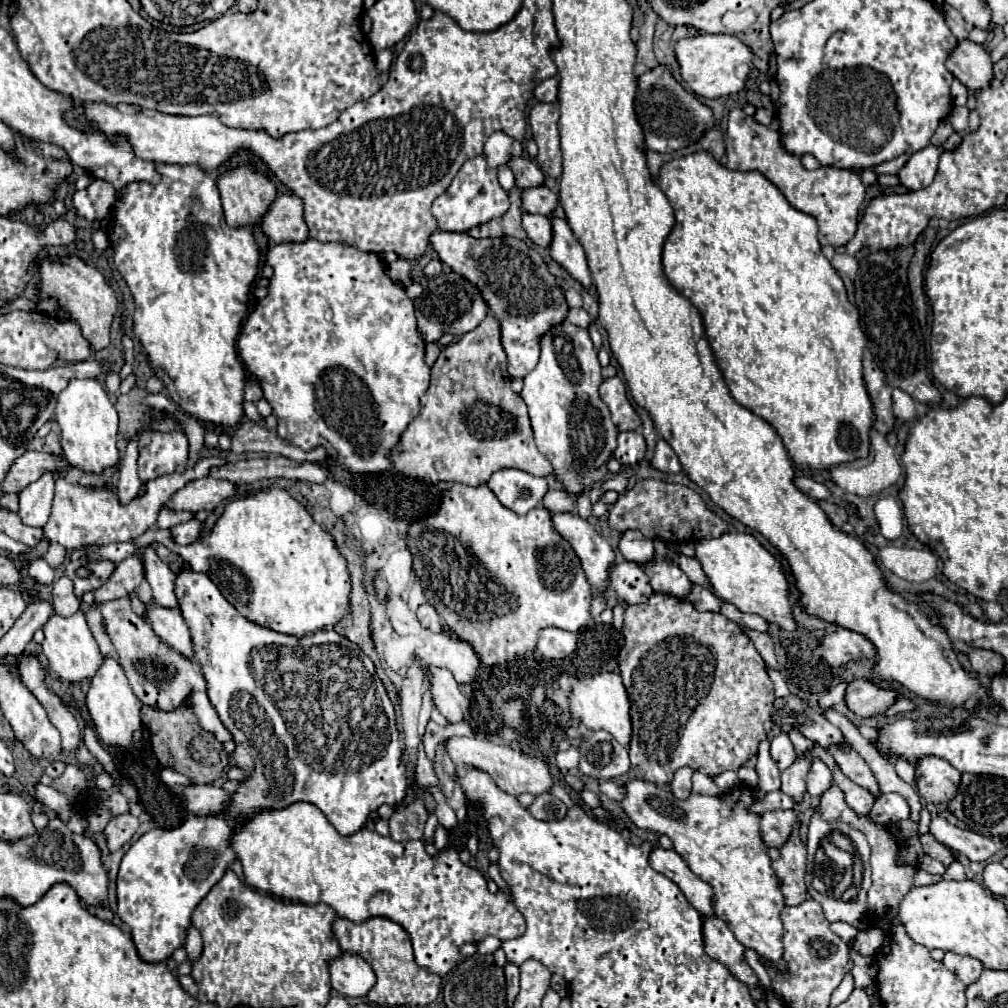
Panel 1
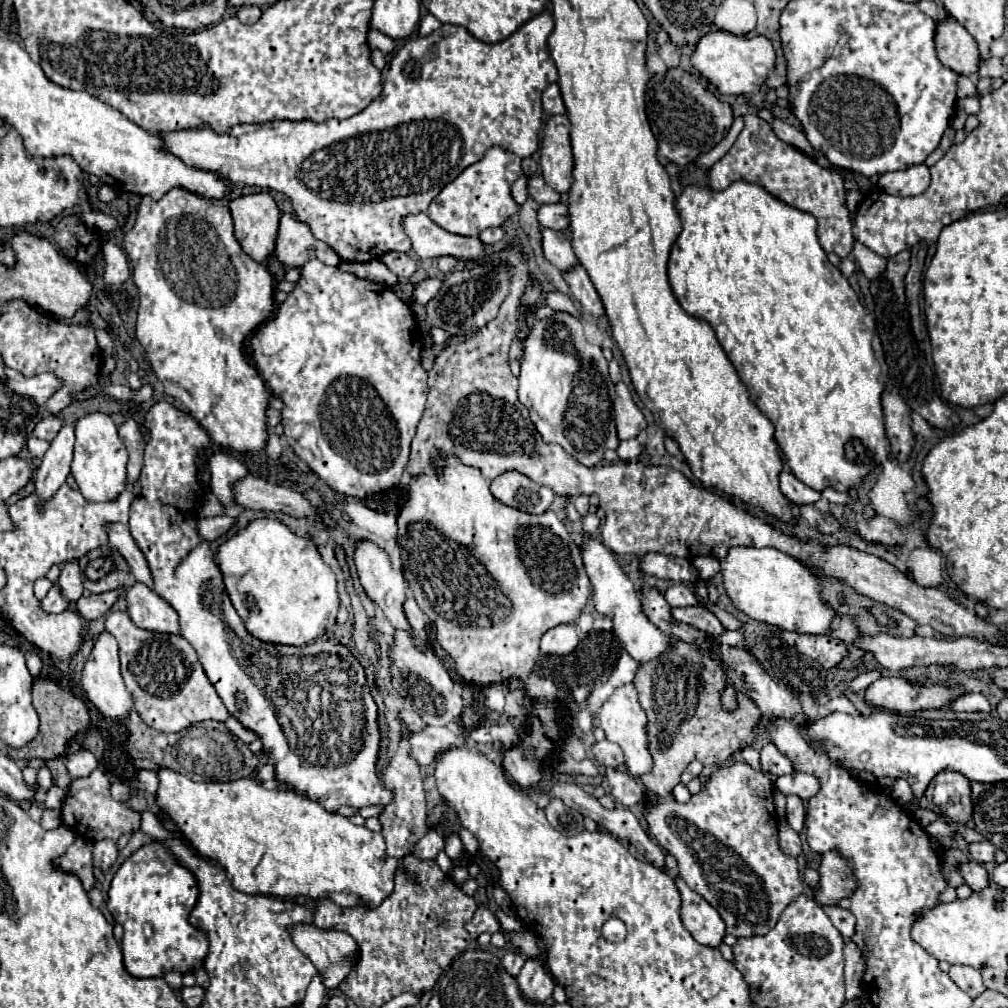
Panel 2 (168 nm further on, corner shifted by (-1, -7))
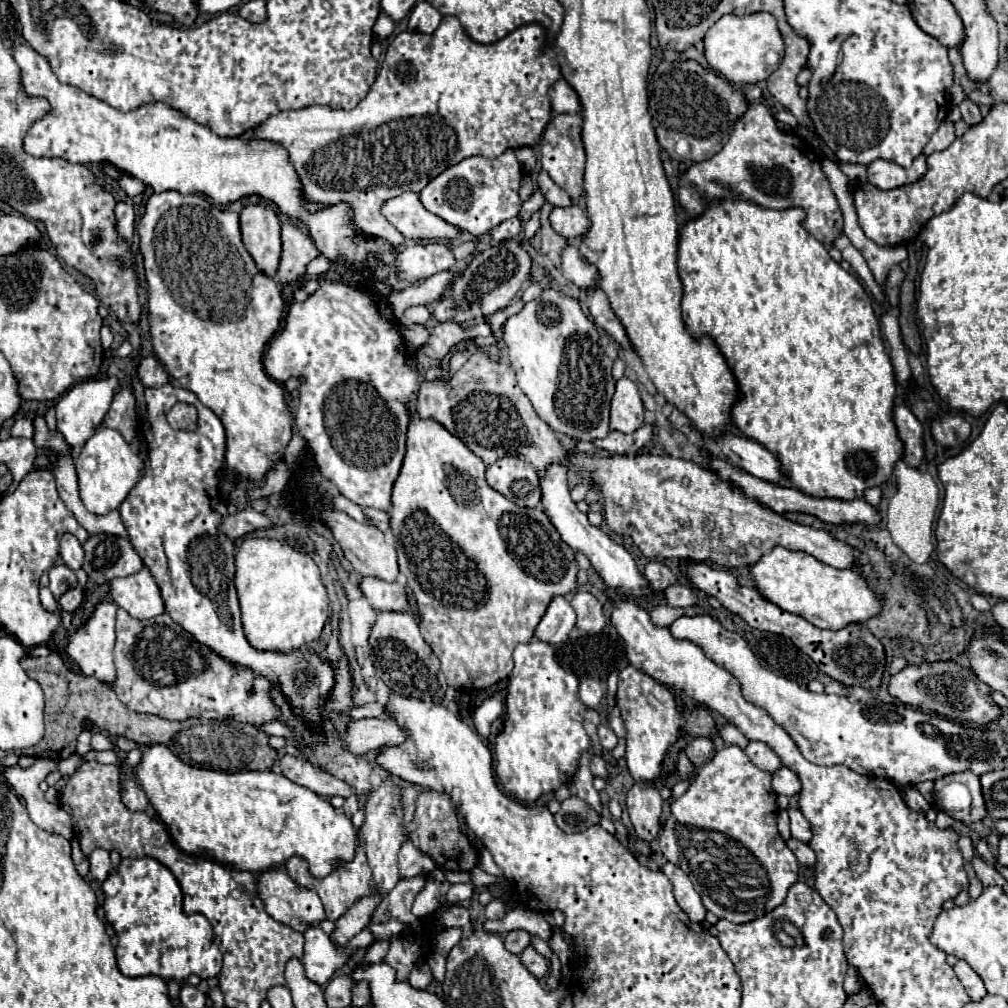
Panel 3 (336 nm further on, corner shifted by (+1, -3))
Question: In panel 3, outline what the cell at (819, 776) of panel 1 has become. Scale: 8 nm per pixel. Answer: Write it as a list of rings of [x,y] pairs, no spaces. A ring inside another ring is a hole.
[[[781,767],[779,771],[773,773],[773,791],[779,795],[797,795],[801,791],[801,781],[797,777],[795,771],[791,771],[789,767]]]

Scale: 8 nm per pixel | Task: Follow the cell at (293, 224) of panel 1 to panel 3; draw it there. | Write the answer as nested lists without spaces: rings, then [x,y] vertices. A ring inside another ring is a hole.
[[[291,221],[283,223],[281,241],[283,241],[283,253],[281,253],[281,263],[279,263],[277,275],[279,275],[281,283],[293,283],[305,275],[307,263],[311,259],[319,257],[321,253],[313,245],[311,237],[305,235]]]

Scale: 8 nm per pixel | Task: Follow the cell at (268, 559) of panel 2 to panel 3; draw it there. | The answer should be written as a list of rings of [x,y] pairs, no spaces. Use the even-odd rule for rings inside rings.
[[[245,539],[235,553],[235,589],[239,595],[241,619],[249,643],[263,651],[295,651],[315,641],[329,619],[329,597],[319,567],[311,555],[297,551],[285,539]]]

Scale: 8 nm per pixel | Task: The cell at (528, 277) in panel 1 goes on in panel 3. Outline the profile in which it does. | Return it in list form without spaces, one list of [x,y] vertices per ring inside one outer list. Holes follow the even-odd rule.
[[[403,193],[395,199],[389,199],[383,205],[383,215],[393,227],[397,227],[407,239],[429,239],[429,241],[453,241],[459,237],[459,229],[445,223],[437,215],[429,213],[417,193]]]

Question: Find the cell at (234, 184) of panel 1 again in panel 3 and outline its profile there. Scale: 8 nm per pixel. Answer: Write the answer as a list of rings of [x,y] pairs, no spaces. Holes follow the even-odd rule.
[[[263,203],[245,205],[241,215],[241,235],[245,239],[245,249],[253,255],[257,267],[273,277],[279,267],[281,255],[281,223],[277,213]]]

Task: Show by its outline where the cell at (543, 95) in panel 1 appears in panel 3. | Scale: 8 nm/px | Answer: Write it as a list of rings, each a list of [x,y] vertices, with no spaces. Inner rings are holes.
[[[559,79],[549,89],[549,99],[551,99],[551,109],[555,113],[577,113],[579,111],[577,93],[569,87],[569,83],[565,79]]]

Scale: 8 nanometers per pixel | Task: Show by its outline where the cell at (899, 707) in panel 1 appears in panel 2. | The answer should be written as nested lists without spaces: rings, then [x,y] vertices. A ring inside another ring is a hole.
[[[966,694],[957,699],[947,710],[955,712],[989,712],[991,705],[983,694]]]

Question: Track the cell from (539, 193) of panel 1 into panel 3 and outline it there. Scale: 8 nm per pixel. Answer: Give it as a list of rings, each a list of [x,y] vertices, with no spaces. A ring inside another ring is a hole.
[[[571,205],[571,207],[555,207],[549,215],[549,221],[551,221],[551,227],[563,235],[565,239],[571,239],[571,237],[581,237],[587,233],[589,229],[589,219],[585,215],[585,211],[577,205]]]

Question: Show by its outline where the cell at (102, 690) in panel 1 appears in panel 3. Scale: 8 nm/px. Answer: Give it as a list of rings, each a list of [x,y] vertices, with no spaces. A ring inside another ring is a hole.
[[[103,601],[95,613],[89,617],[89,621],[77,629],[75,635],[67,641],[67,653],[69,657],[79,665],[81,673],[85,677],[95,677],[97,681],[105,683],[109,689],[113,689],[115,683],[115,665],[113,665],[113,645],[115,645],[115,611],[117,605],[111,601]]]

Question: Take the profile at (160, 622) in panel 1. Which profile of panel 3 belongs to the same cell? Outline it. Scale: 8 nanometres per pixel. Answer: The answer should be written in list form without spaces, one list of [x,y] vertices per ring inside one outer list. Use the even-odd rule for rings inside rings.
[[[147,567],[135,575],[113,579],[111,597],[133,619],[151,619],[165,613],[161,591]]]

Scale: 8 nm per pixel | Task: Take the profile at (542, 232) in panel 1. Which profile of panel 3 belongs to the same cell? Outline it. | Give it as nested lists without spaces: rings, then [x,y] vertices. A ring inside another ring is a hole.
[[[567,245],[561,251],[561,271],[563,271],[565,279],[573,281],[579,289],[595,287],[597,269],[593,265],[589,265],[587,259],[573,245]]]

